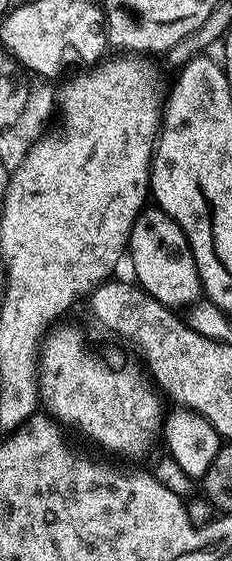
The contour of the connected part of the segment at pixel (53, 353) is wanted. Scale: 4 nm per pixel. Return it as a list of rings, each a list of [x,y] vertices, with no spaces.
[[[53,328],[45,336],[40,346],[38,360],[38,401],[61,426],[73,425],[81,429],[92,441],[105,445],[108,449],[117,449],[120,453],[129,453],[136,457],[152,445],[152,432],[163,426],[166,421],[164,405],[155,393],[153,382],[131,373],[128,369],[115,369],[108,361],[103,361],[76,329]]]

